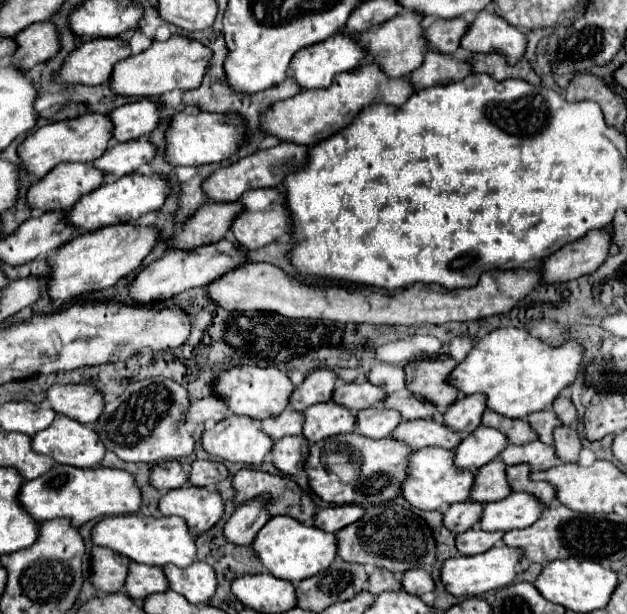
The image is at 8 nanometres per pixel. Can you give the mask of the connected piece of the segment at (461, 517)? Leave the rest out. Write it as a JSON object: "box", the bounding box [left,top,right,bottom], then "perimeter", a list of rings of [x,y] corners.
{"box":[444,500,482,534],"perimeter":[[[468,500],[468,502],[452,504],[448,508],[448,512],[444,514],[444,526],[448,530],[460,534],[460,532],[476,526],[480,522],[480,518],[482,518],[482,504]]]}

